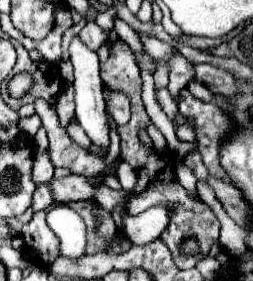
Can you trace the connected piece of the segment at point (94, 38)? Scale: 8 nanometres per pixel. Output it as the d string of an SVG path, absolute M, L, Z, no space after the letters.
M88 20L86 26L80 30L78 36L80 37L80 40L90 48L90 50L98 50L102 44L108 42L108 32L100 30L100 28L96 26L94 20Z

